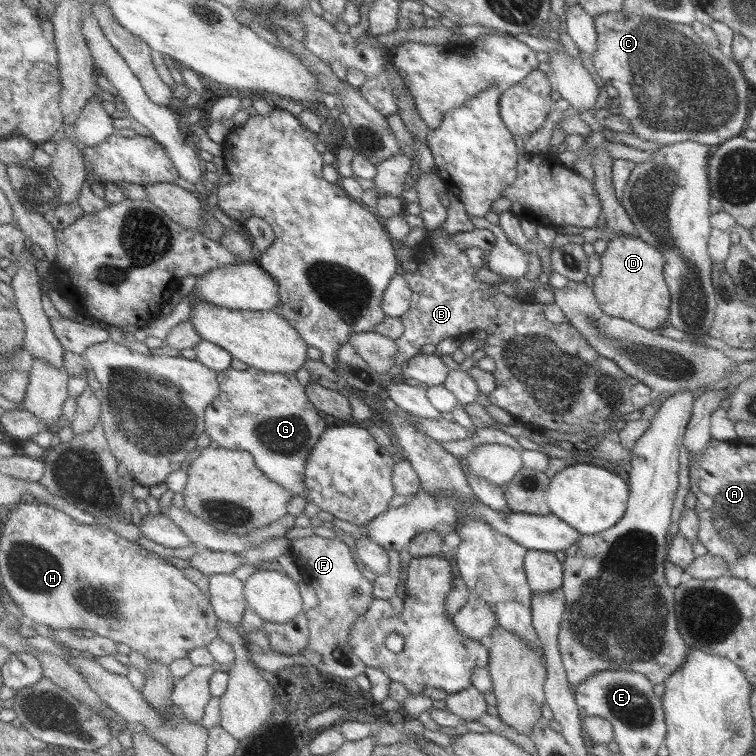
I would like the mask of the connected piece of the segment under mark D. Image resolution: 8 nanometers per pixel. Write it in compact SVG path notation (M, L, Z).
M618 237L607 242L606 250L598 257L600 274L589 279L589 283L604 314L628 319L655 333L658 328L669 326L672 298L663 273L665 258L656 248L646 245L639 237Z

